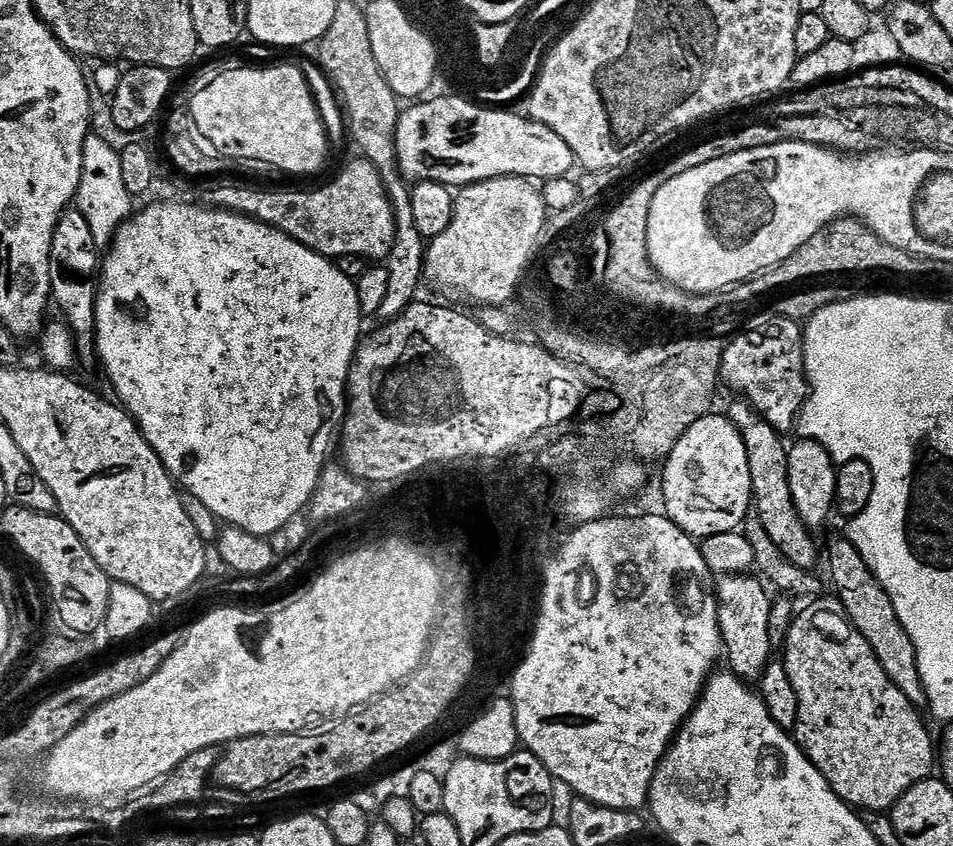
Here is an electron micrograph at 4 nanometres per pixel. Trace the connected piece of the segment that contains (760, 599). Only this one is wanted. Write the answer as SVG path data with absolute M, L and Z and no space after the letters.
M752 574L721 576L714 584L722 652L726 660L728 656L727 667L730 671L745 682L759 681L768 664L774 660L774 654L772 654L772 600L768 597L767 590L769 591Z

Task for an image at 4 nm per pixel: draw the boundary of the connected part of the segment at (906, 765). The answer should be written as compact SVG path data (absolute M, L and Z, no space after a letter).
M816 600L797 614L784 640L782 661L800 704L794 739L845 804L856 810L865 808L868 812L887 813L910 786L933 775L934 736L924 729L916 713L919 712L917 705L911 704L906 694L886 678L886 670L878 666L870 642L858 634L839 600Z

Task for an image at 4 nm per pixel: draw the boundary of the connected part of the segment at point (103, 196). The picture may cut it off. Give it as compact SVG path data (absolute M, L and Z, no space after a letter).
M89 133L83 143L82 178L79 180L74 206L89 223L97 249L102 250L109 246L117 229L133 215L132 204L134 198L126 190L126 182L123 181L119 149L110 146L95 133Z

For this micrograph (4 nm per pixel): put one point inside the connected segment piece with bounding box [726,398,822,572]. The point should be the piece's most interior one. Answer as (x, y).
(767, 454)

